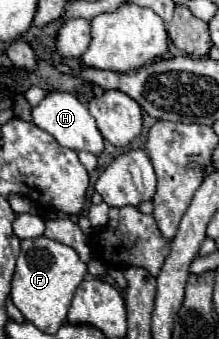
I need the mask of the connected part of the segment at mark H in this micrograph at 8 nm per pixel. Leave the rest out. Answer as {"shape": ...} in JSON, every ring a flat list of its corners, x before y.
{"shape":[[47,92,45,98,31,108,31,116,33,122,43,128,45,132,49,132,61,146,71,148,71,150,87,150,93,154,99,154,103,150,103,136,93,120,93,116,89,114,87,106,83,102,79,102,73,94,67,92]]}

